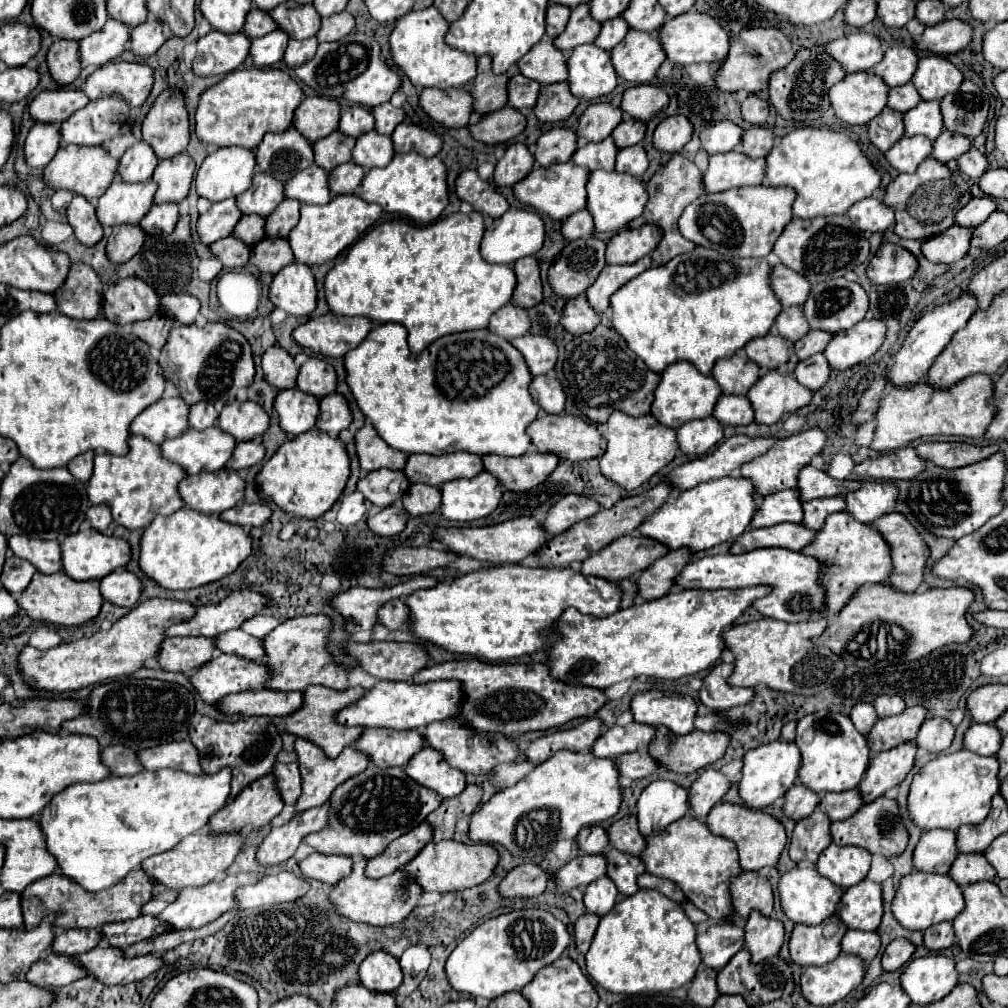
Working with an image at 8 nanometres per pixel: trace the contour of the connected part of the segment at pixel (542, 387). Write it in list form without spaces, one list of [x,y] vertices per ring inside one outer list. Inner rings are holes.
[[[536,376],[530,384],[530,394],[536,404],[548,414],[560,414],[564,412],[566,394],[562,390],[560,380],[548,378],[548,376]]]

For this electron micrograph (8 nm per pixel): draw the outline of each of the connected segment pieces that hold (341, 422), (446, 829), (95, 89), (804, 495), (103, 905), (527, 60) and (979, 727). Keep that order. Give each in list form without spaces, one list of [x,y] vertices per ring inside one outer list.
[[[334,392],[320,400],[320,418],[316,422],[318,430],[326,430],[330,436],[338,436],[352,422],[352,410],[342,394]]]
[[[474,784],[466,786],[464,792],[454,798],[444,798],[442,804],[426,818],[426,822],[434,828],[432,842],[450,840],[454,836],[456,822],[460,818],[470,816],[478,808],[480,798],[482,798],[482,788],[474,786]]]
[[[110,62],[88,76],[82,90],[88,94],[90,100],[120,92],[124,100],[132,104],[132,108],[138,108],[148,98],[152,84],[154,70],[150,66],[136,62]]]
[[[804,466],[798,474],[798,492],[800,492],[800,502],[808,502],[818,496],[844,496],[846,492],[858,490],[860,482],[856,480],[832,480],[826,472],[814,468],[814,466]]]
[[[134,870],[124,880],[120,880],[116,886],[110,886],[108,890],[100,890],[100,894],[84,894],[80,886],[72,886],[68,878],[60,878],[60,874],[50,874],[46,878],[40,878],[24,888],[20,894],[22,904],[22,916],[24,916],[24,930],[32,930],[44,916],[58,912],[60,918],[54,920],[54,926],[58,928],[94,928],[108,922],[124,922],[130,918],[140,916],[140,908],[152,898],[154,882],[142,872]]]
[[[552,38],[534,44],[532,50],[524,58],[520,58],[518,68],[524,76],[542,84],[564,82],[568,78],[566,56],[554,46]]]
[[[972,724],[964,736],[964,748],[980,754],[994,756],[1000,750],[1002,732],[994,724]]]

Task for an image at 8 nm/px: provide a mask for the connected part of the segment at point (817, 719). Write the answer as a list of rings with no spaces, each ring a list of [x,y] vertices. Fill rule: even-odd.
[[[830,710],[808,714],[798,722],[796,746],[802,752],[802,768],[798,772],[798,778],[804,786],[808,786],[810,790],[816,790],[818,794],[844,792],[844,790],[856,788],[870,762],[866,736],[862,736],[854,728],[848,716],[830,712]]]

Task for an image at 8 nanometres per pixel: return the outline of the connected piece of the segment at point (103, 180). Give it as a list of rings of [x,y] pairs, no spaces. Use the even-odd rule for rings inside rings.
[[[62,146],[58,150],[58,154],[54,156],[54,160],[46,166],[46,174],[44,180],[48,186],[52,186],[54,190],[66,188],[72,190],[84,198],[88,198],[92,204],[98,202],[98,198],[106,192],[106,188],[112,184],[114,176],[118,172],[118,160],[114,160],[106,148],[100,146]]]

